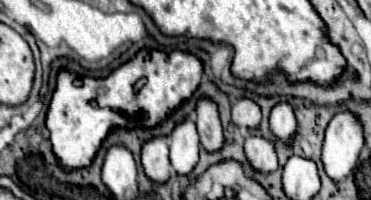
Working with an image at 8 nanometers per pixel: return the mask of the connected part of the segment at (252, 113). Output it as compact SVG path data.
M241 97L233 103L231 107L231 115L233 115L233 123L237 127L249 127L249 129L255 129L261 121L261 109L259 105L253 101L253 99L247 99L247 97Z

